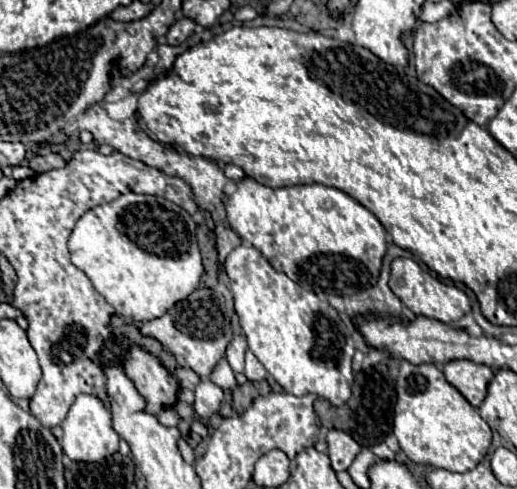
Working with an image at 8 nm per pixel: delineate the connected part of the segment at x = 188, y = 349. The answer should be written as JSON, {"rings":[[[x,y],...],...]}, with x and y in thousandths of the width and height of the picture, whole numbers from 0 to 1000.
{"rings":[[[383,589],[360,613],[344,618],[313,650],[298,650],[275,663],[275,679],[309,695],[321,716],[329,716],[344,744],[371,753],[387,773],[402,773],[418,753],[422,736],[437,728],[437,712],[449,699],[453,683],[445,671],[445,650],[437,642],[437,613],[426,597],[410,589]]]}

